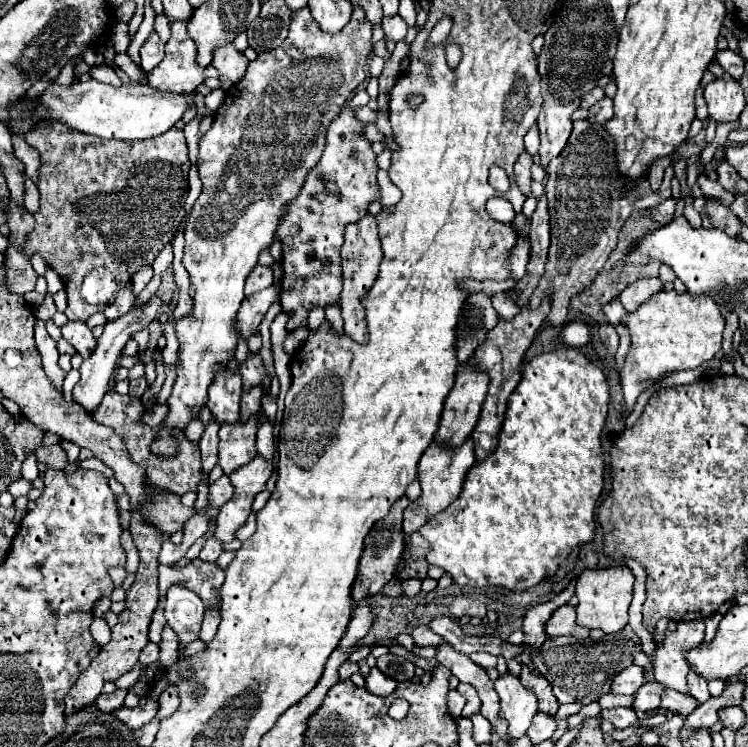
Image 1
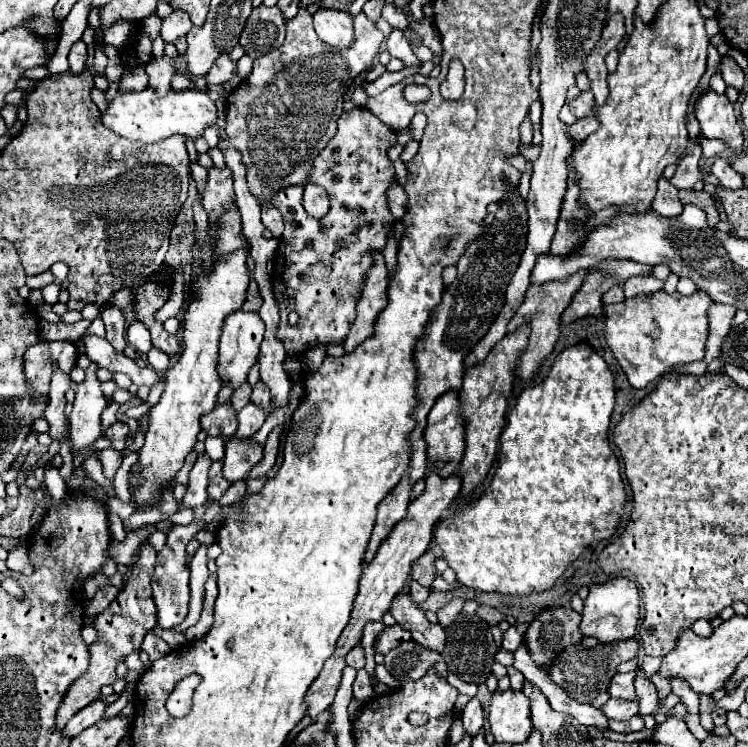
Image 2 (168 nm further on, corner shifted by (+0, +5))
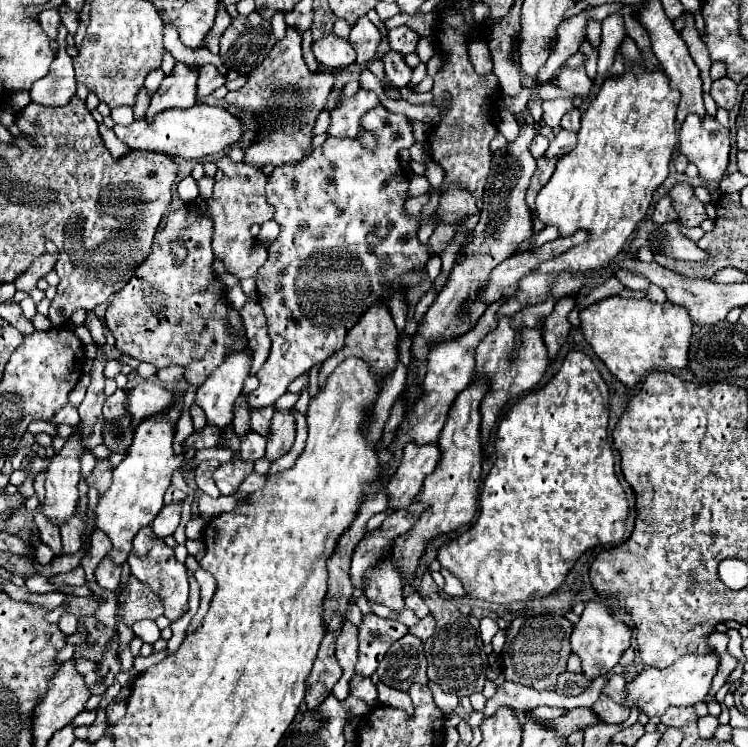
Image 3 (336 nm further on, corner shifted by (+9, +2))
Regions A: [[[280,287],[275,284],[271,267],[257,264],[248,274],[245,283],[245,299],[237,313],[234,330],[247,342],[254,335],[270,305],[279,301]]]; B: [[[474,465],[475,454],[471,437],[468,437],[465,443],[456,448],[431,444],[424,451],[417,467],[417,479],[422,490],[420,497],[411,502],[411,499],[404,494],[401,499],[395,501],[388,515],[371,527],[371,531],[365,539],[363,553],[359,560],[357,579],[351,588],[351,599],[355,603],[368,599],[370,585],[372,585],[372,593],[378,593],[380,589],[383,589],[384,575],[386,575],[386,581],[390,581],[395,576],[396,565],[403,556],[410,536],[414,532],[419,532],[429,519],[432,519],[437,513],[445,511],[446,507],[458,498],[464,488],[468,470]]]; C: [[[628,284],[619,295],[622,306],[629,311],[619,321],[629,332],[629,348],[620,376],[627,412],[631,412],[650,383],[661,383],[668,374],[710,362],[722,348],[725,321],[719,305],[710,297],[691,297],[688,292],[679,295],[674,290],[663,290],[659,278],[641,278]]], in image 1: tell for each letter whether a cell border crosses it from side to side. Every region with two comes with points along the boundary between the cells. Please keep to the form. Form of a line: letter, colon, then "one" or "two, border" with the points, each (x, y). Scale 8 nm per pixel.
A: two, border (274, 284), (259, 291), (245, 298)
B: two, border (411, 502), (402, 514), (402, 534), (405, 545)
C: two, border (663, 290), (649, 296), (629, 313)

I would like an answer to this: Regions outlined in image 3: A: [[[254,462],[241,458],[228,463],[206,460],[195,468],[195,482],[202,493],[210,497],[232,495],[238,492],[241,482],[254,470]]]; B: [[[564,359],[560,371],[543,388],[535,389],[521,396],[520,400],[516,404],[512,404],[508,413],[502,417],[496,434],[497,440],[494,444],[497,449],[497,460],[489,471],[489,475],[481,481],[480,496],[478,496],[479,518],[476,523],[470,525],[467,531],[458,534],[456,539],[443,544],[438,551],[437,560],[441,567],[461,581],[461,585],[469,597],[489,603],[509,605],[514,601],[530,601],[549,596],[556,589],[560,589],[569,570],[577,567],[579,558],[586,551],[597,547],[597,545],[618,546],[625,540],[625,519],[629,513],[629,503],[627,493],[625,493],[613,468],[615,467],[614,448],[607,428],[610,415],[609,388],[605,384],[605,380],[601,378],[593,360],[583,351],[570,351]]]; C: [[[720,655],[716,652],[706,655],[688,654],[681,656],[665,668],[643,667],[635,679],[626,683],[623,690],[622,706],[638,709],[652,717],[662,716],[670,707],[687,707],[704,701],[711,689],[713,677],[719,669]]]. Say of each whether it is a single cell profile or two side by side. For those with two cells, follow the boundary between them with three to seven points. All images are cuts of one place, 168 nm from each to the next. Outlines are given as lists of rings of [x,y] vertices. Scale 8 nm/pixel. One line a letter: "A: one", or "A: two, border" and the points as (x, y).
A: two, border (222, 463), (212, 474), (214, 483), (221, 495)
B: one
C: one

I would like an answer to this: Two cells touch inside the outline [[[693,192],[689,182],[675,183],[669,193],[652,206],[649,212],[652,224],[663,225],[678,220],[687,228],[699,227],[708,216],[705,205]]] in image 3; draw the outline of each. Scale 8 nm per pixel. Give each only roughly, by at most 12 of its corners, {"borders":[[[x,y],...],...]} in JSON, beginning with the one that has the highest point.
{"borders":[[[687,183],[669,193],[678,221],[687,228],[708,219],[705,205]],[[668,195],[663,196],[649,212],[654,225],[678,220]]]}

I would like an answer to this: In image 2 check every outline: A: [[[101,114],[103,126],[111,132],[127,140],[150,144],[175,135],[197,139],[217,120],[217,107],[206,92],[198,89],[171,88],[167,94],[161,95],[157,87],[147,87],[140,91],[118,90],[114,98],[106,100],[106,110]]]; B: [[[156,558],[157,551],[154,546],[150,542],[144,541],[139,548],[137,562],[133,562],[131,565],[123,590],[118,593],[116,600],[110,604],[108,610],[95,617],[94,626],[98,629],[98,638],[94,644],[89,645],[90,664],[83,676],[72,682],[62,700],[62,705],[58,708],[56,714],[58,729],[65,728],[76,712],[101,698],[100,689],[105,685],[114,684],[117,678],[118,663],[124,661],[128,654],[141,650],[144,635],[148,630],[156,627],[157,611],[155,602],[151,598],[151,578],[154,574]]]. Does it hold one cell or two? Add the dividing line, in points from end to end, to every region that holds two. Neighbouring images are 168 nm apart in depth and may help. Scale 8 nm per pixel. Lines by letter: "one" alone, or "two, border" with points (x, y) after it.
A: one
B: one

